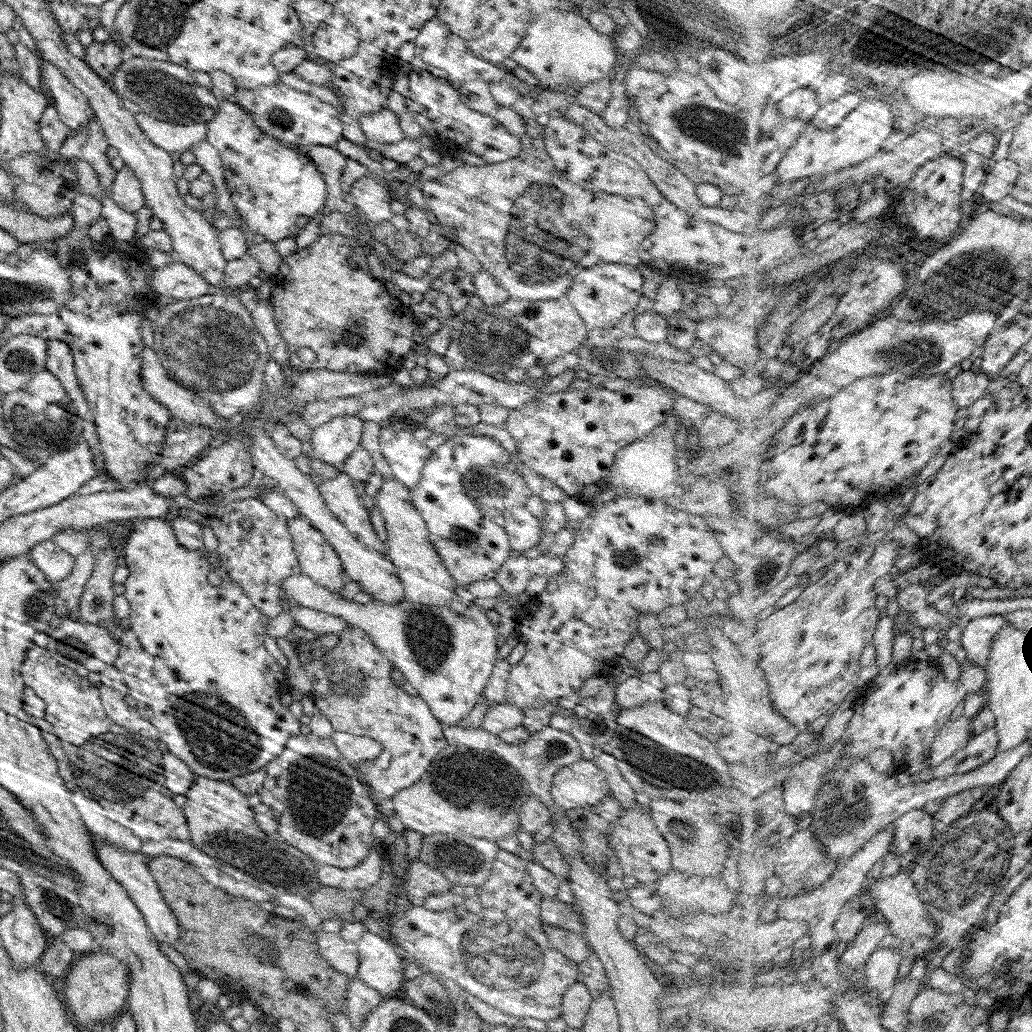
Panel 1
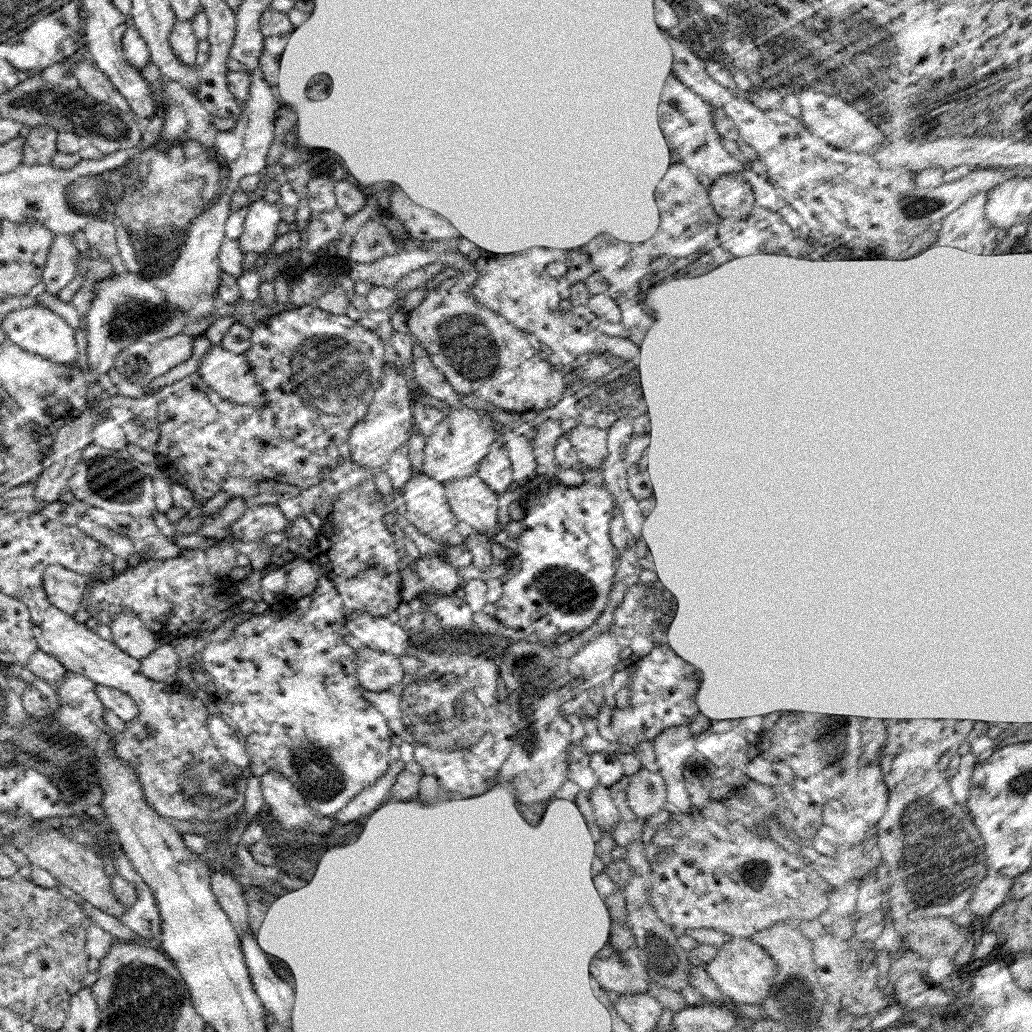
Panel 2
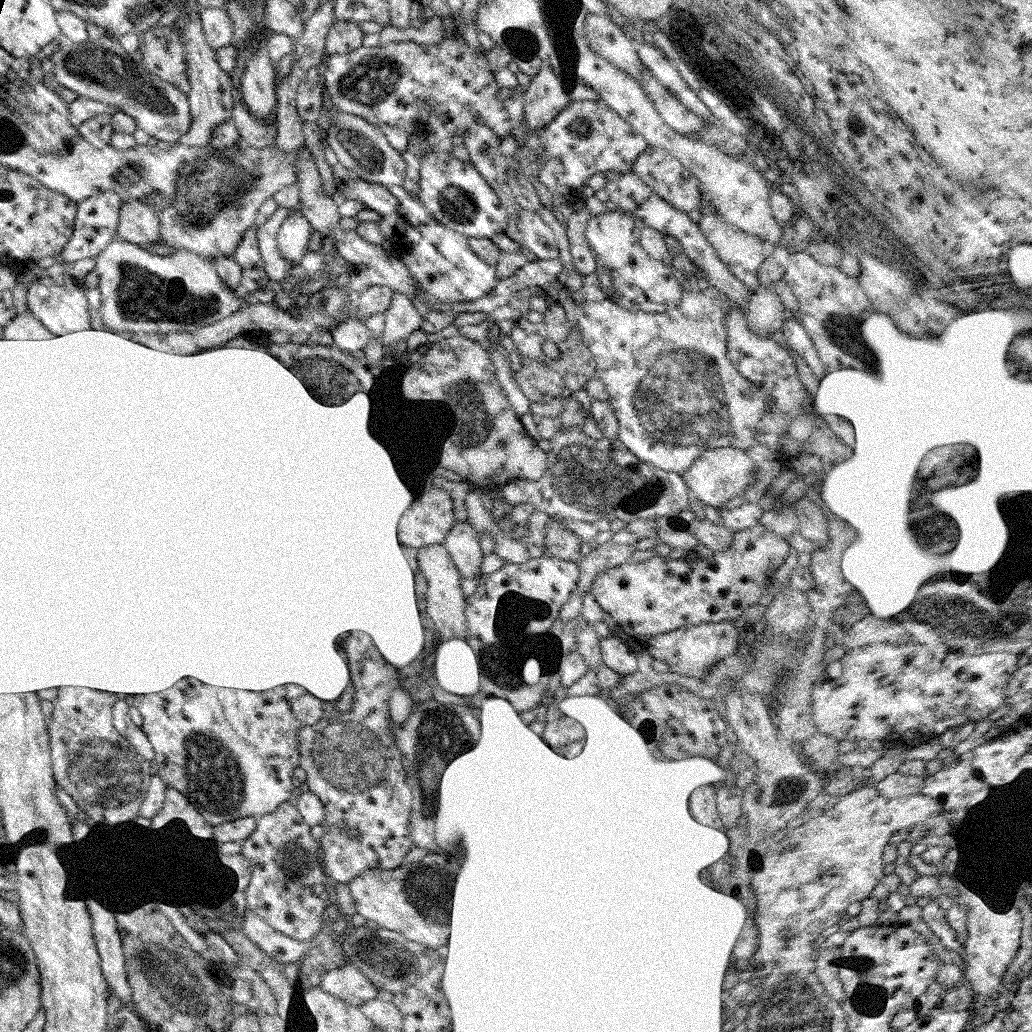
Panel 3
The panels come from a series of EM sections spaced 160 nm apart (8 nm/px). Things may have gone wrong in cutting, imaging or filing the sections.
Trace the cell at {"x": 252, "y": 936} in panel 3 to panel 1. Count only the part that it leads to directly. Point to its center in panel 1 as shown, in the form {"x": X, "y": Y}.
{"x": 364, "y": 877}

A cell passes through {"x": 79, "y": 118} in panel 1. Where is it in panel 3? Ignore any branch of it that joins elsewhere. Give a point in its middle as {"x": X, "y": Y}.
{"x": 259, "y": 83}

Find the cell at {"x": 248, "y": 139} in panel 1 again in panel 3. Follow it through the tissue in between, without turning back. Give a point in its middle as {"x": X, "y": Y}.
{"x": 440, "y": 259}

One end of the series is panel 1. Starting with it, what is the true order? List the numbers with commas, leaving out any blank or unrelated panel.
1, 3, 2

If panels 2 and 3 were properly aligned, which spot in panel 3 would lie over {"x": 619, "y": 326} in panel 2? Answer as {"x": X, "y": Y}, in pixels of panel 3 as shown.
{"x": 611, "y": 425}

